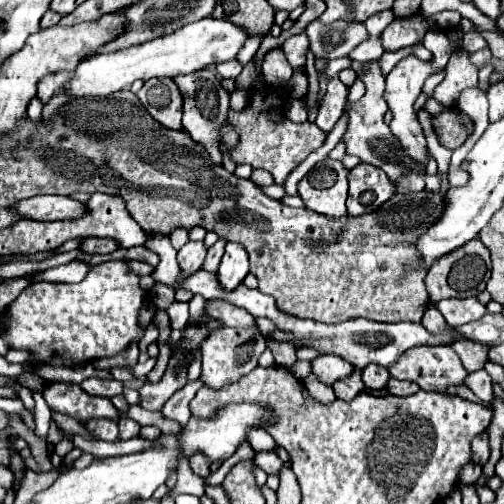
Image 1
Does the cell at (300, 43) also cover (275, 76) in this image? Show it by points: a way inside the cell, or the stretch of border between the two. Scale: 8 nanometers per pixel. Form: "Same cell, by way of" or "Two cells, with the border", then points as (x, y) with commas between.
Two cells, with the border (281, 47), (283, 49), (283, 54), (285, 54), (286, 59), (288, 60), (288, 63), (290, 63), (294, 70)

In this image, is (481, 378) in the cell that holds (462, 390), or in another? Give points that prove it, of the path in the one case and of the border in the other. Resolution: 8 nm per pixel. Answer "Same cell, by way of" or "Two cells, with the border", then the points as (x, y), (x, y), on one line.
Two cells, with the border (465, 384), (475, 393), (476, 396), (478, 396), (482, 400), (482, 402), (485, 405)

